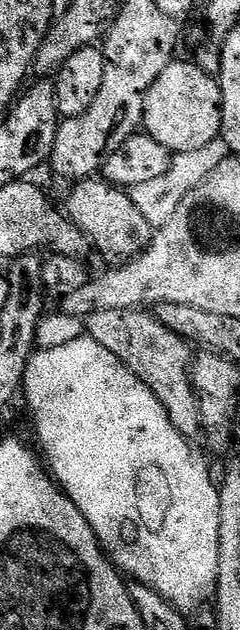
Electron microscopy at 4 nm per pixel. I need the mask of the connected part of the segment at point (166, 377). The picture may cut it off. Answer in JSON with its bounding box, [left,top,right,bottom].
[84,308,203,437]

